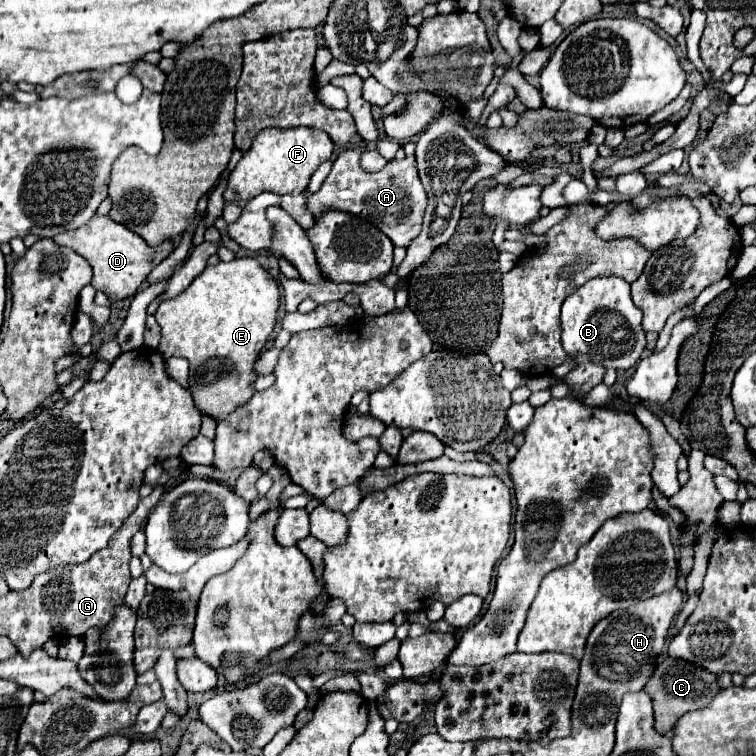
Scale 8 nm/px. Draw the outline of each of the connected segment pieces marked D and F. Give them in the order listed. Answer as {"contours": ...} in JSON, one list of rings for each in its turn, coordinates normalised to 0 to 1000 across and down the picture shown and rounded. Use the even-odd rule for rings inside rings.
{"contours":[[[[126,284],[110,300],[73,311],[73,319],[78,324],[99,329],[107,340],[115,343],[115,348],[123,353],[120,377],[128,385],[136,385],[144,393],[144,398],[176,393],[181,388],[181,382],[187,380],[187,374],[194,369],[194,364],[202,358],[202,353],[210,351],[231,329],[226,319],[224,319],[224,324],[200,327],[184,311],[171,306],[165,298],[152,295],[142,284],[139,287]]],[[[385,168],[385,171],[351,171],[337,184],[335,194],[327,205],[313,216],[308,229],[303,231],[300,250],[295,255],[298,266],[324,269],[343,255],[358,253],[364,258],[396,258],[409,245],[411,231],[427,213],[440,208],[443,192],[438,181],[422,171],[409,168]]]]}

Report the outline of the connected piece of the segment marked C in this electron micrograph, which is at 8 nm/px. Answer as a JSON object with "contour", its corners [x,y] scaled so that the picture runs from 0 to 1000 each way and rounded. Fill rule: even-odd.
{"contour":[[[882,869],[877,877],[869,880],[869,896],[864,893],[861,901],[853,906],[853,914],[861,919],[864,925],[864,938],[866,938],[866,964],[872,970],[885,970],[896,951],[901,946],[906,946],[914,938],[925,938],[925,935],[935,935],[935,930],[940,930],[940,925],[948,919],[948,914],[954,914],[951,909],[951,893],[938,890],[935,885],[927,885],[925,880],[909,877],[903,872],[890,872]]]}

